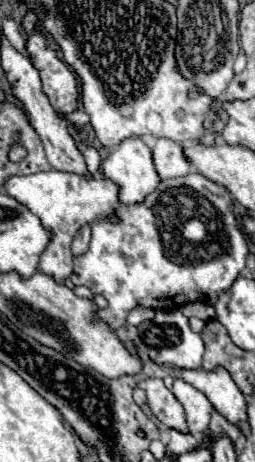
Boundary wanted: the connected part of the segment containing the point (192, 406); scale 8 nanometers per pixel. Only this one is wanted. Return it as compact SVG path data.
M175 378L171 392L175 394L175 398L179 400L179 404L185 410L185 420L187 420L189 432L201 436L209 428L209 414L213 410L211 402L197 388L193 388L191 384L187 384L181 378Z

